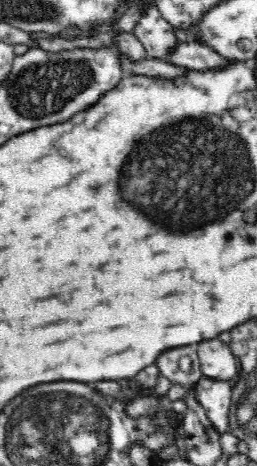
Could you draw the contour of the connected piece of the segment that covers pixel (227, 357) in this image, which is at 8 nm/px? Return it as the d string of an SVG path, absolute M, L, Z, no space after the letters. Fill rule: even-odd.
M219 339L203 341L199 347L198 359L202 376L220 380L234 381L240 374L240 362L229 345Z

